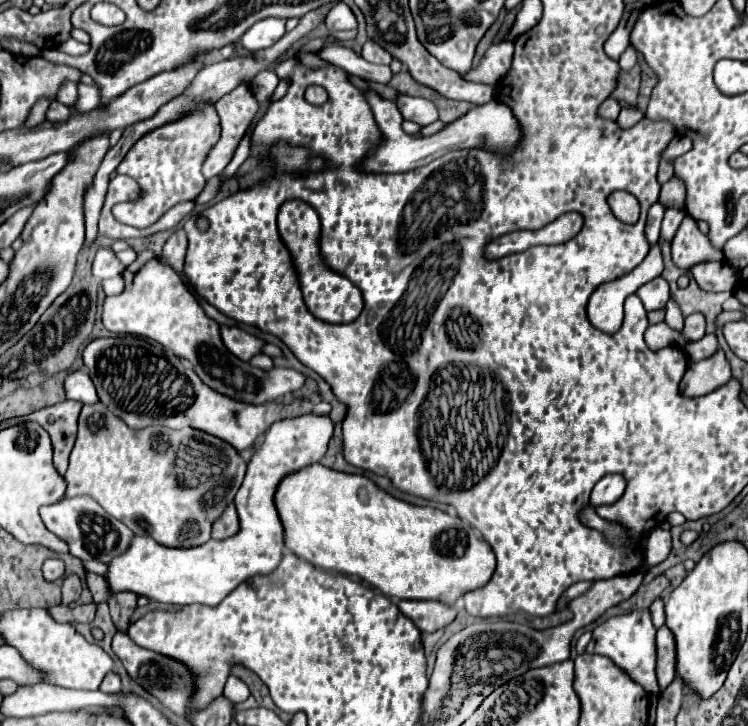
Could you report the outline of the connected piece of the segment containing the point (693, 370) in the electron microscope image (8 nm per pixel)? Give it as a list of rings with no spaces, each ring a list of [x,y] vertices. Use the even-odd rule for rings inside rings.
[[[717,350],[717,354],[713,354],[711,358],[691,364],[679,388],[685,398],[699,398],[703,394],[711,394],[729,380],[731,380],[729,362],[725,360],[723,350]]]

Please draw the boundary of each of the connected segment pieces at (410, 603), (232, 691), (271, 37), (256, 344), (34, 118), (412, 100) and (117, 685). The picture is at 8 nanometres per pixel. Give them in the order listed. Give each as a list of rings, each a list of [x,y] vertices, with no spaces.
[[[401,600],[399,610],[413,620],[421,632],[437,632],[453,622],[457,610],[447,604],[431,600]]]
[[[229,676],[224,686],[223,695],[233,704],[238,704],[245,701],[251,693],[243,680],[239,680],[237,676]]]
[[[265,18],[253,24],[243,36],[241,36],[241,46],[247,52],[257,52],[263,48],[269,48],[279,40],[279,36],[285,34],[285,20],[281,18]]]
[[[221,326],[221,340],[225,344],[225,348],[235,354],[239,360],[247,362],[251,356],[259,354],[265,346],[265,342],[241,328],[229,328],[229,326]]]
[[[39,100],[39,104],[35,104],[35,108],[27,118],[27,128],[35,128],[35,124],[41,124],[45,120],[45,110],[49,104],[51,104],[49,100]]]
[[[403,94],[403,96],[397,98],[397,106],[399,106],[405,120],[413,120],[413,122],[417,122],[421,126],[427,126],[427,124],[431,124],[431,122],[435,122],[439,118],[439,112],[437,112],[435,104],[424,98]]]
[[[109,672],[109,674],[105,676],[105,680],[103,680],[103,684],[101,684],[99,690],[105,692],[105,694],[117,694],[117,692],[121,690],[121,680],[119,680],[119,676],[117,676],[115,672]]]

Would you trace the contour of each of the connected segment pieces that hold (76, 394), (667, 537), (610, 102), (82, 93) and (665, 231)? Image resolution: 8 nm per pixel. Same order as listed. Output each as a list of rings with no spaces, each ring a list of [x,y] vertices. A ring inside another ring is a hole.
[[[77,370],[67,376],[65,380],[65,392],[69,400],[79,400],[83,404],[95,404],[99,402],[99,396],[95,392],[95,386],[85,370]]]
[[[653,528],[643,540],[641,540],[641,548],[643,548],[643,554],[649,562],[649,566],[655,566],[659,562],[663,562],[671,550],[671,534],[669,530],[663,530],[663,528]]]
[[[607,98],[601,106],[599,106],[599,116],[603,116],[603,118],[617,118],[617,114],[619,114],[619,104],[617,104],[617,100],[615,98]]]
[[[79,84],[79,100],[75,104],[77,112],[89,112],[101,102],[101,92],[97,86],[85,86]]]
[[[665,210],[665,218],[663,218],[663,224],[661,224],[661,238],[671,242],[683,218],[685,218],[683,210]]]

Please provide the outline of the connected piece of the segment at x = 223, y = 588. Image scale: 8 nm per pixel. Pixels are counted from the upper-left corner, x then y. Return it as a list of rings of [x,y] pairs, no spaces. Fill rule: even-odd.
[[[303,414],[291,420],[275,422],[267,430],[261,448],[253,454],[245,480],[235,496],[241,520],[239,532],[231,538],[209,540],[207,544],[195,548],[167,548],[147,536],[135,536],[129,550],[109,564],[105,578],[111,592],[129,590],[165,604],[185,606],[199,602],[215,606],[241,582],[247,582],[253,576],[271,574],[279,566],[285,552],[283,522],[279,520],[279,512],[275,508],[277,486],[285,476],[319,462],[327,452],[333,430],[333,420],[317,414]]]

